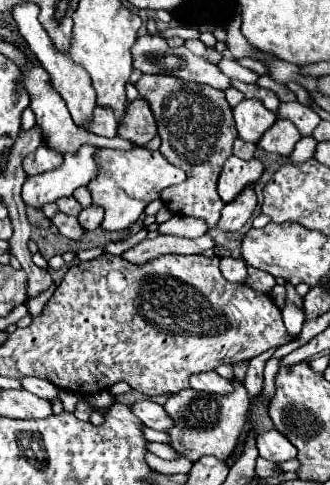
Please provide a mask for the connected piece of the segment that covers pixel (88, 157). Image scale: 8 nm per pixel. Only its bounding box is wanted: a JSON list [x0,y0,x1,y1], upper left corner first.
[23,146,95,208]

